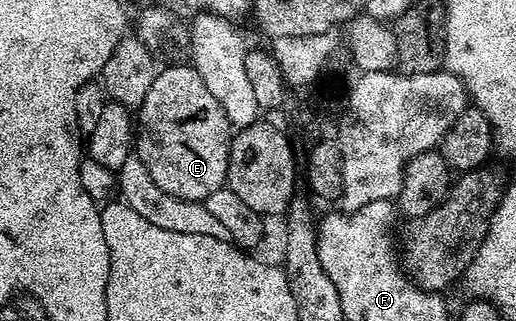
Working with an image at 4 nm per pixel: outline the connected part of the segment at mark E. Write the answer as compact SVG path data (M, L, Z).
M183 64L161 69L138 113L134 152L164 192L203 202L225 187L232 127L216 96L205 87L193 66Z

